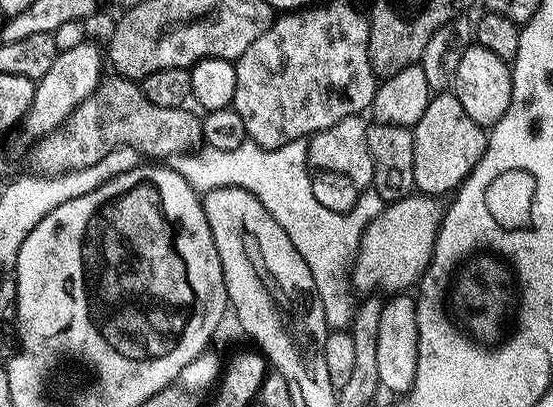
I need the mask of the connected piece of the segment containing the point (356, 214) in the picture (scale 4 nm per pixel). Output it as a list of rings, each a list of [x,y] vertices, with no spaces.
[[[246,140],[240,147],[231,151],[214,150],[201,147],[190,153],[179,153],[167,158],[169,169],[178,171],[195,193],[201,195],[214,189],[234,186],[253,193],[262,207],[270,211],[272,218],[290,235],[294,251],[306,259],[310,275],[318,287],[318,297],[322,299],[322,311],[326,311],[326,323],[329,330],[348,329],[352,324],[354,303],[350,294],[350,266],[360,248],[360,237],[364,228],[372,222],[386,204],[374,191],[359,194],[352,213],[335,213],[327,204],[312,204],[318,199],[314,190],[314,181],[309,177],[307,140],[286,143],[286,147],[263,149],[252,141]]]

